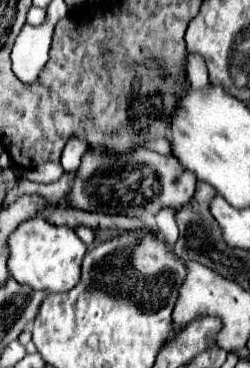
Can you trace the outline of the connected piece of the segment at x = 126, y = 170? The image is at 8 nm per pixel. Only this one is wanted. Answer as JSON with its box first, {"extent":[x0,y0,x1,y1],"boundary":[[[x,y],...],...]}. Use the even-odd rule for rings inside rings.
{"extent":[70,148,196,216],"boundary":[[[140,148],[138,152],[128,152],[126,156],[94,156],[92,150],[88,150],[82,158],[82,164],[76,172],[74,180],[74,192],[70,192],[70,206],[76,206],[80,210],[90,210],[90,212],[106,212],[106,214],[124,214],[124,216],[140,216],[146,214],[156,214],[164,206],[180,208],[180,204],[190,202],[190,196],[194,196],[194,186],[196,186],[196,176],[188,172],[176,156],[162,156],[154,150]]]}

